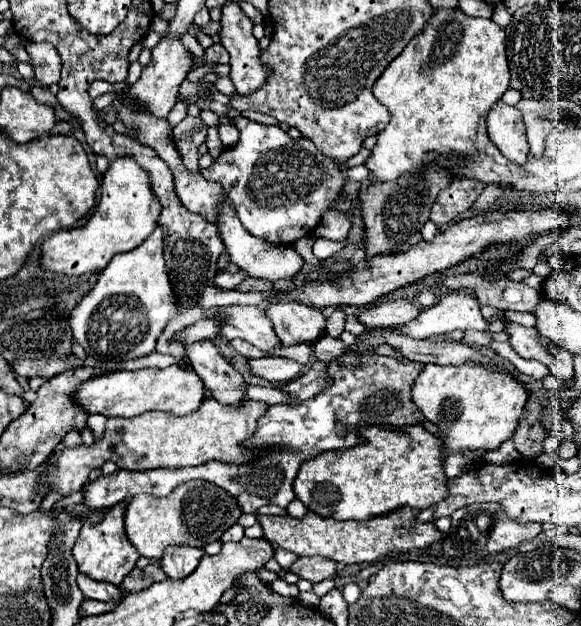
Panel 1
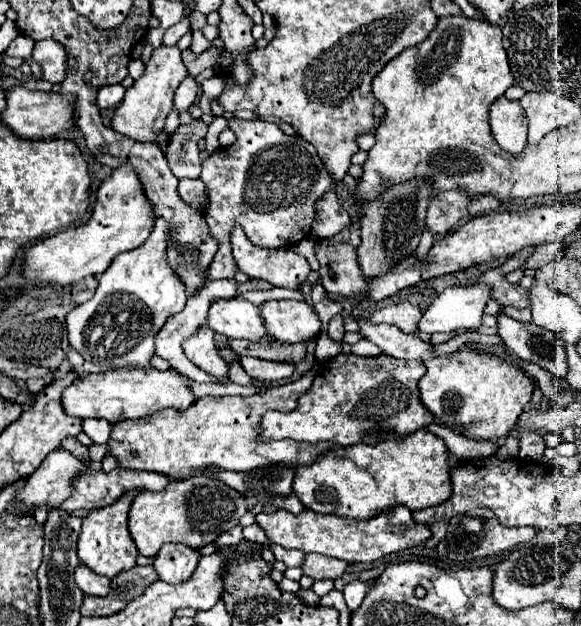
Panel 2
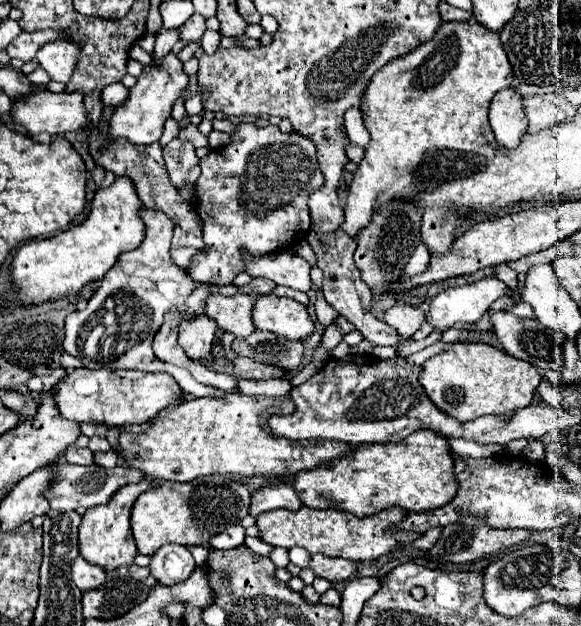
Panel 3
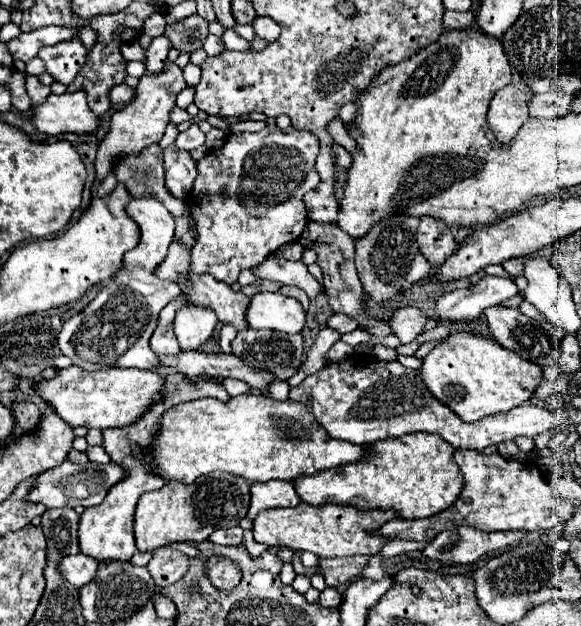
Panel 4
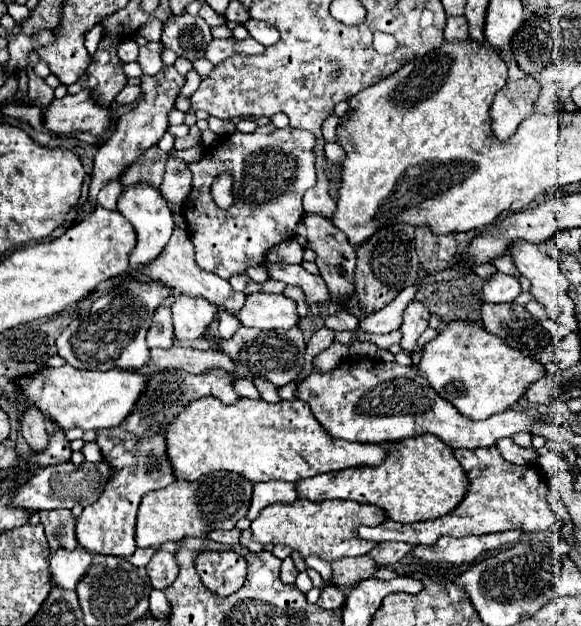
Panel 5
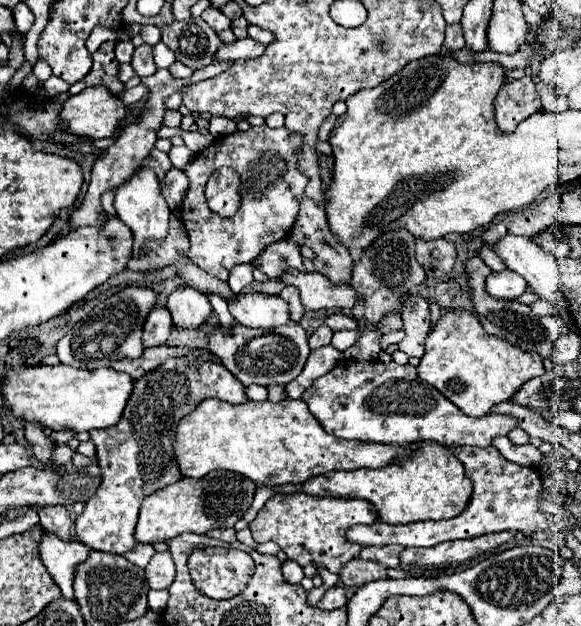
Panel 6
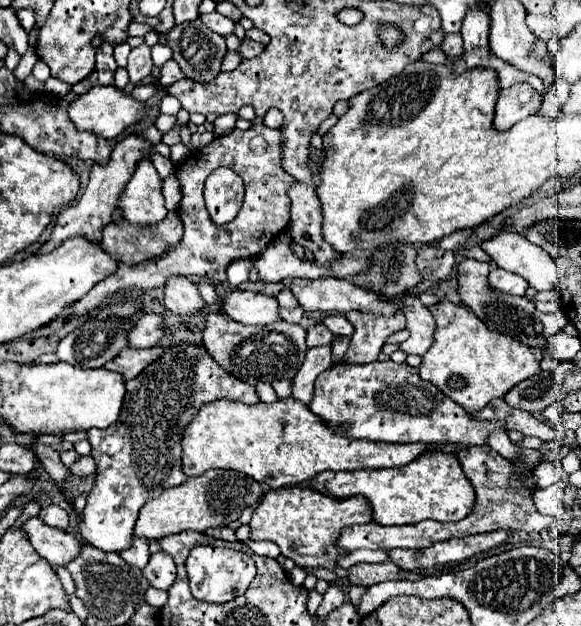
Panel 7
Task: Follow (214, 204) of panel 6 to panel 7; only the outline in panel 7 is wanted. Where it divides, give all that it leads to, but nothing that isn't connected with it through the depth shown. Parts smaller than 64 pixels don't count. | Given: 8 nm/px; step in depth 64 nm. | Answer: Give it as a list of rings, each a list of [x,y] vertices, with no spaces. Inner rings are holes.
[[[216,168],[206,178],[204,188],[206,208],[216,224],[226,224],[236,218],[240,204],[244,200],[244,184],[236,172],[230,168]]]

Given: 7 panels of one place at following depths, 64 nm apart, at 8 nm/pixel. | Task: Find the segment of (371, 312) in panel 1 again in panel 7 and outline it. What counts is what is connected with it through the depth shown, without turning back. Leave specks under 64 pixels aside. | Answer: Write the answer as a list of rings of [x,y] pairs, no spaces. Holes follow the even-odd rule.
[[[412,294],[404,298],[404,314],[406,314],[406,328],[410,330],[410,338],[400,344],[400,350],[406,354],[424,356],[432,344],[432,332],[436,328],[432,312]]]

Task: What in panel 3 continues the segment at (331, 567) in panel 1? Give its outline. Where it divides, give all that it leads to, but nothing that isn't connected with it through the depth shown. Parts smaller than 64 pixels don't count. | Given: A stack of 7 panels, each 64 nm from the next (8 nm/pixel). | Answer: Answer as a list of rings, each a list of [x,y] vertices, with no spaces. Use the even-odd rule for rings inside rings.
[[[312,554],[308,568],[318,578],[336,582],[336,580],[348,580],[356,572],[356,562],[344,558],[328,558],[324,554]]]

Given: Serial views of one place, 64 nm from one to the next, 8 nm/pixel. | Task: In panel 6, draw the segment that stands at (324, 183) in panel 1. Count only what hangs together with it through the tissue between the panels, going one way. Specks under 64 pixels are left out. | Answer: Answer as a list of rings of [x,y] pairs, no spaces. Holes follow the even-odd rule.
[[[252,126],[248,132],[236,130],[230,136],[216,138],[208,148],[204,148],[186,168],[186,176],[190,180],[188,196],[180,208],[184,218],[184,226],[190,240],[188,258],[194,264],[204,268],[208,274],[228,280],[228,274],[238,264],[254,264],[260,252],[278,240],[284,240],[298,218],[300,212],[300,196],[308,184],[308,178],[300,172],[300,148],[304,138],[288,128],[268,128]],[[222,166],[232,168],[238,172],[242,186],[240,186],[240,208],[232,218],[216,216],[204,196],[204,186],[208,178]]]

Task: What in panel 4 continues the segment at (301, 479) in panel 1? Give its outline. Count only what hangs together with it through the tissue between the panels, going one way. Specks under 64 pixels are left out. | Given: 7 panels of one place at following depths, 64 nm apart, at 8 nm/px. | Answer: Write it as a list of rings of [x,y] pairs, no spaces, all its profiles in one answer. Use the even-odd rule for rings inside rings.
[[[416,432],[400,440],[382,440],[372,444],[364,460],[322,470],[294,480],[302,502],[310,506],[338,504],[366,510],[394,508],[400,518],[428,518],[452,506],[462,490],[462,474],[454,462],[454,446],[440,436]]]

